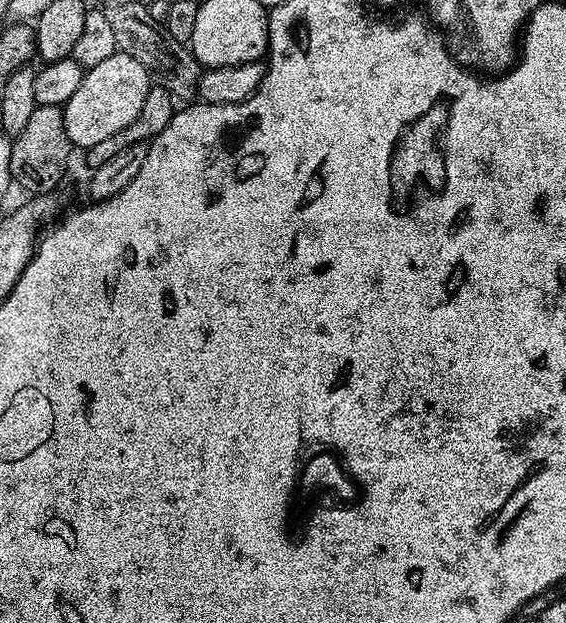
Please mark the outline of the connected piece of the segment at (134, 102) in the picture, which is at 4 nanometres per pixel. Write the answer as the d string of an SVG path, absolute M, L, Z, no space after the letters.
M118 51L111 54L111 58L103 58L99 66L86 71L83 82L79 82L79 90L75 90L75 94L71 94L69 101L63 105L65 133L70 145L84 150L111 138L111 134L119 134L123 126L131 126L139 110L143 110L150 87L151 74L139 66L135 58Z

